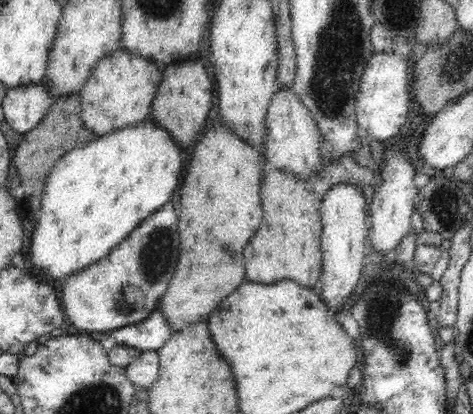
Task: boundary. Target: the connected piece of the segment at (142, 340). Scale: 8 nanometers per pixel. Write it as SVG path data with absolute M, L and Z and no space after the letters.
M153 310L137 323L109 331L116 344L131 346L141 352L158 350L172 334L161 310Z

